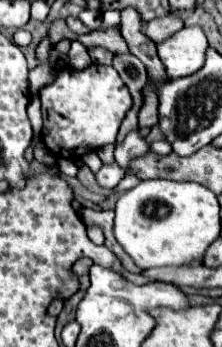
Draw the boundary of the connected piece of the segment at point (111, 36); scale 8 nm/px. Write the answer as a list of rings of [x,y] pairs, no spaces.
[[[118,29],[94,31],[90,35],[80,35],[80,43],[84,43],[86,47],[102,43],[102,47],[108,47],[112,53],[128,53],[128,45],[124,43],[124,39],[122,39]]]

